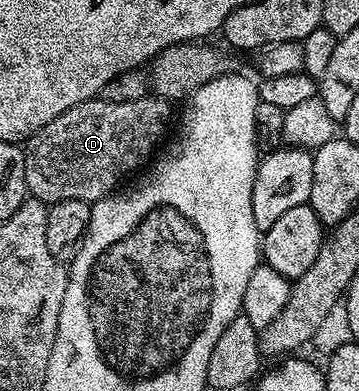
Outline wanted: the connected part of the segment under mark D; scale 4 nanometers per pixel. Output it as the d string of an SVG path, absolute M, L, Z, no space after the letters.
M150 93L139 101L107 101L100 97L85 99L67 109L67 113L59 113L51 125L43 125L43 129L39 129L24 144L26 192L46 205L68 199L92 205L106 199L124 184L121 182L132 171L140 172L150 162L149 154L160 145L169 127L169 118L173 115L169 107L172 107L170 100Z

